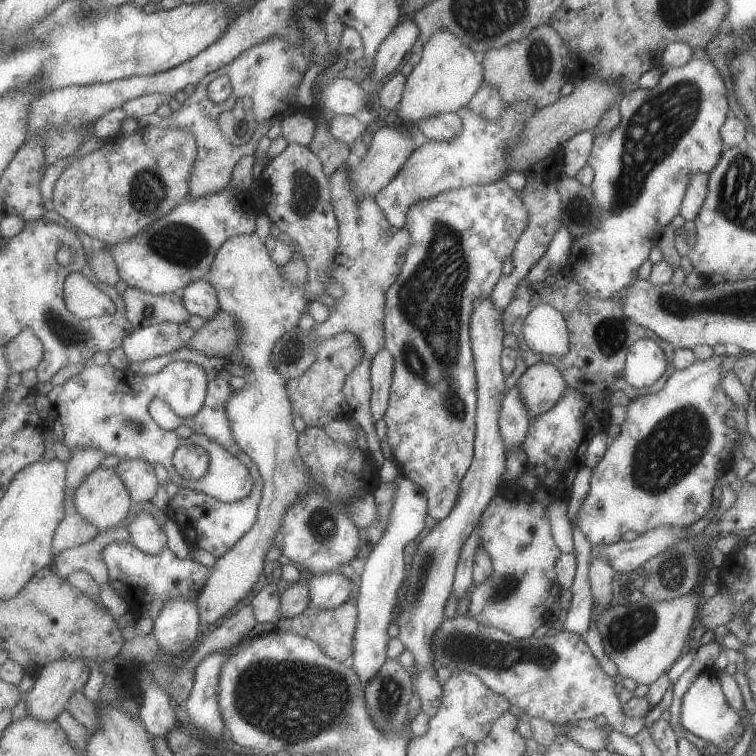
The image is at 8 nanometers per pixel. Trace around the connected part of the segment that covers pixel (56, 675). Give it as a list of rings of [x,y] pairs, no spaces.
[[[74,657],[63,658],[47,664],[47,667],[39,671],[32,690],[26,694],[28,712],[41,721],[58,721],[58,717],[67,710],[71,698],[83,691],[85,684],[89,682],[91,668],[87,664],[85,658],[77,659]]]

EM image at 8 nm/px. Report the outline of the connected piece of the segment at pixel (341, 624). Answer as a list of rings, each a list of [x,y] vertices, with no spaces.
[[[350,598],[347,599],[345,604],[335,609],[310,607],[306,612],[298,616],[282,617],[276,628],[282,632],[298,633],[300,636],[308,637],[317,642],[329,657],[348,664],[354,656],[354,643],[360,618],[361,613],[358,610],[358,601]]]

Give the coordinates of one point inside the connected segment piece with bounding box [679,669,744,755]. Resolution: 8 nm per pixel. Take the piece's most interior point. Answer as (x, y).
(705, 713)

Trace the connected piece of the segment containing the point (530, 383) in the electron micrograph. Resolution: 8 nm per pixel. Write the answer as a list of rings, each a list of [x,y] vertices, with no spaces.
[[[549,363],[528,367],[516,385],[533,419],[553,410],[567,388],[555,365]]]

